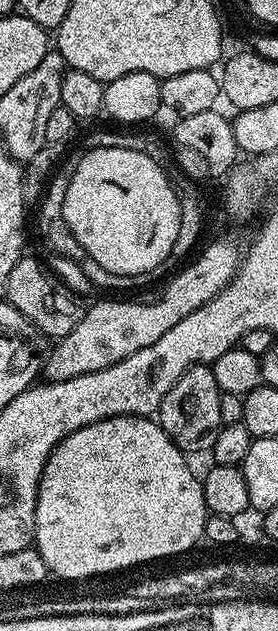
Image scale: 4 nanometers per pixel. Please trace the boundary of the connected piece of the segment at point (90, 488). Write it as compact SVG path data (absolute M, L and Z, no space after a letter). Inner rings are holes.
M117 415L101 419L92 425L84 425L68 437L61 439L44 465L36 501L33 546L40 553L47 572L51 576L59 575L62 579L90 579L93 575L106 577L111 574L109 571L122 573L125 572L122 571L125 567L134 567L137 563L154 563L157 559L170 559L173 555L182 555L185 551L192 550L198 542L201 544L206 533L208 512L202 492L202 480L197 474L194 476L194 471L186 464L186 459L184 452L170 440L168 433L164 433L164 429L158 422L153 418L140 415Z

